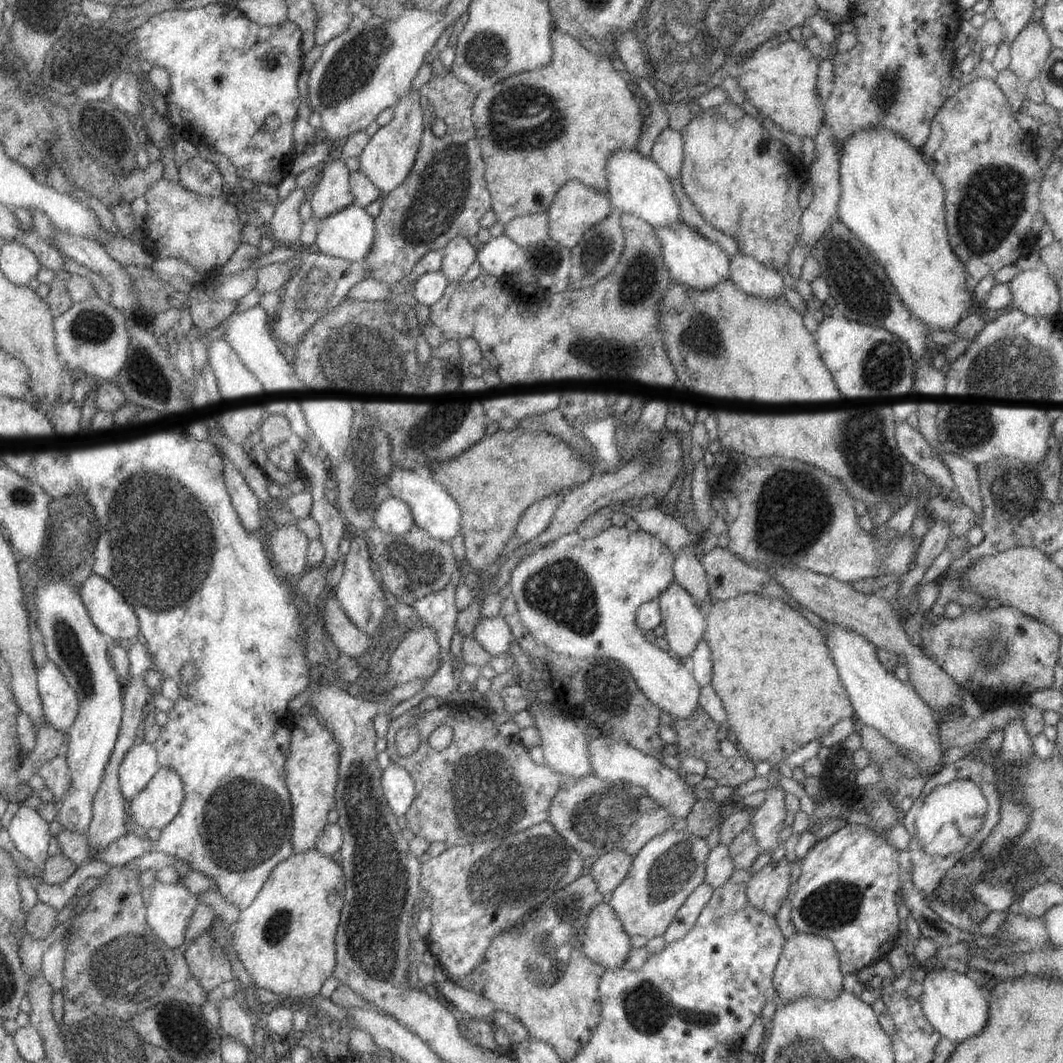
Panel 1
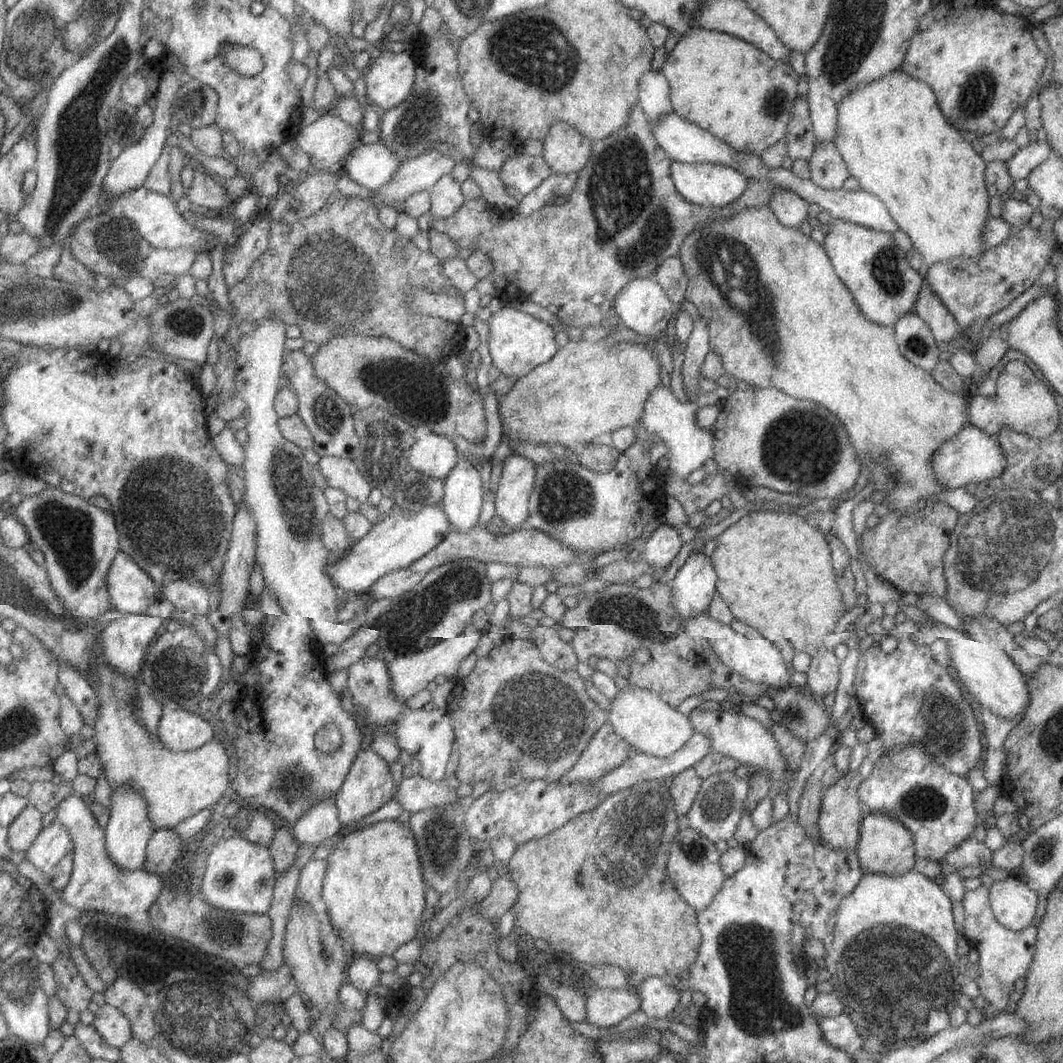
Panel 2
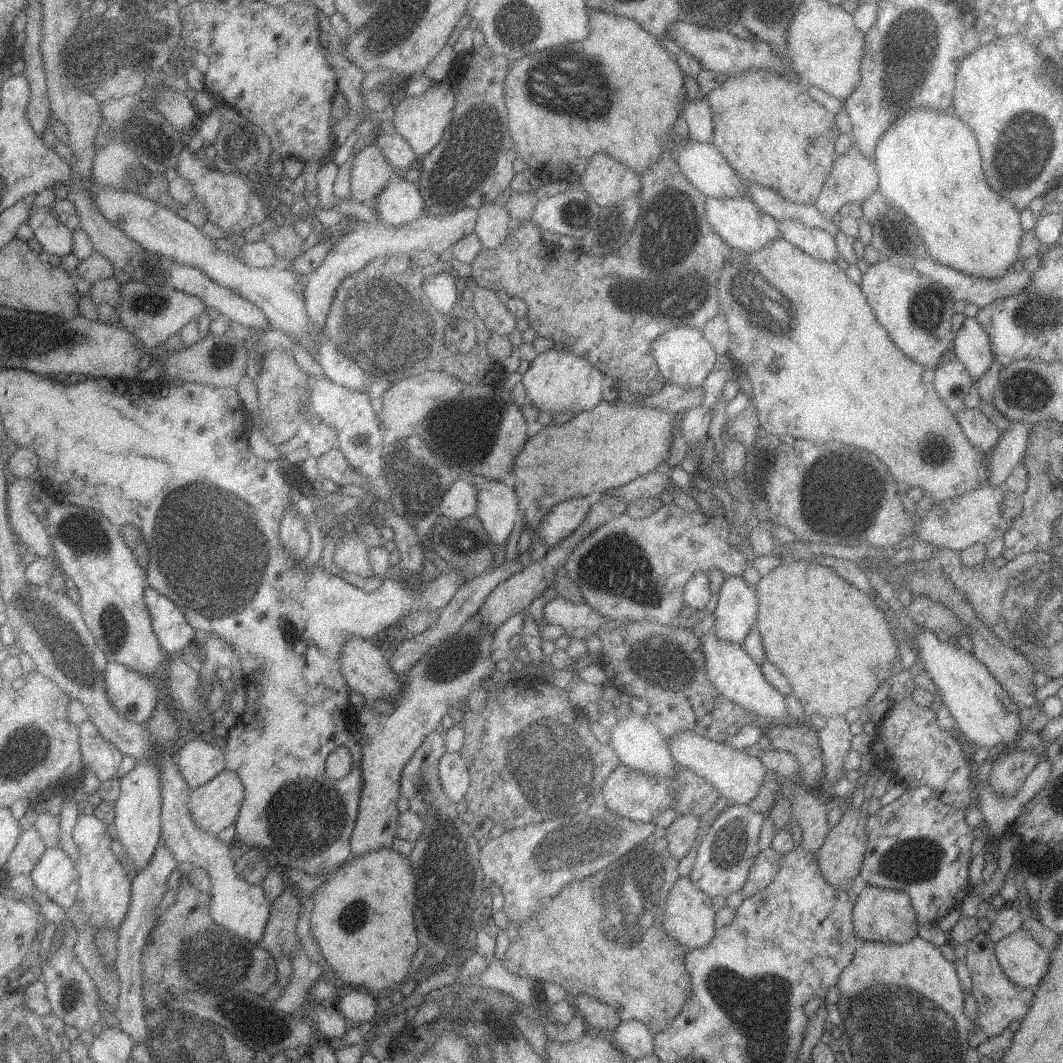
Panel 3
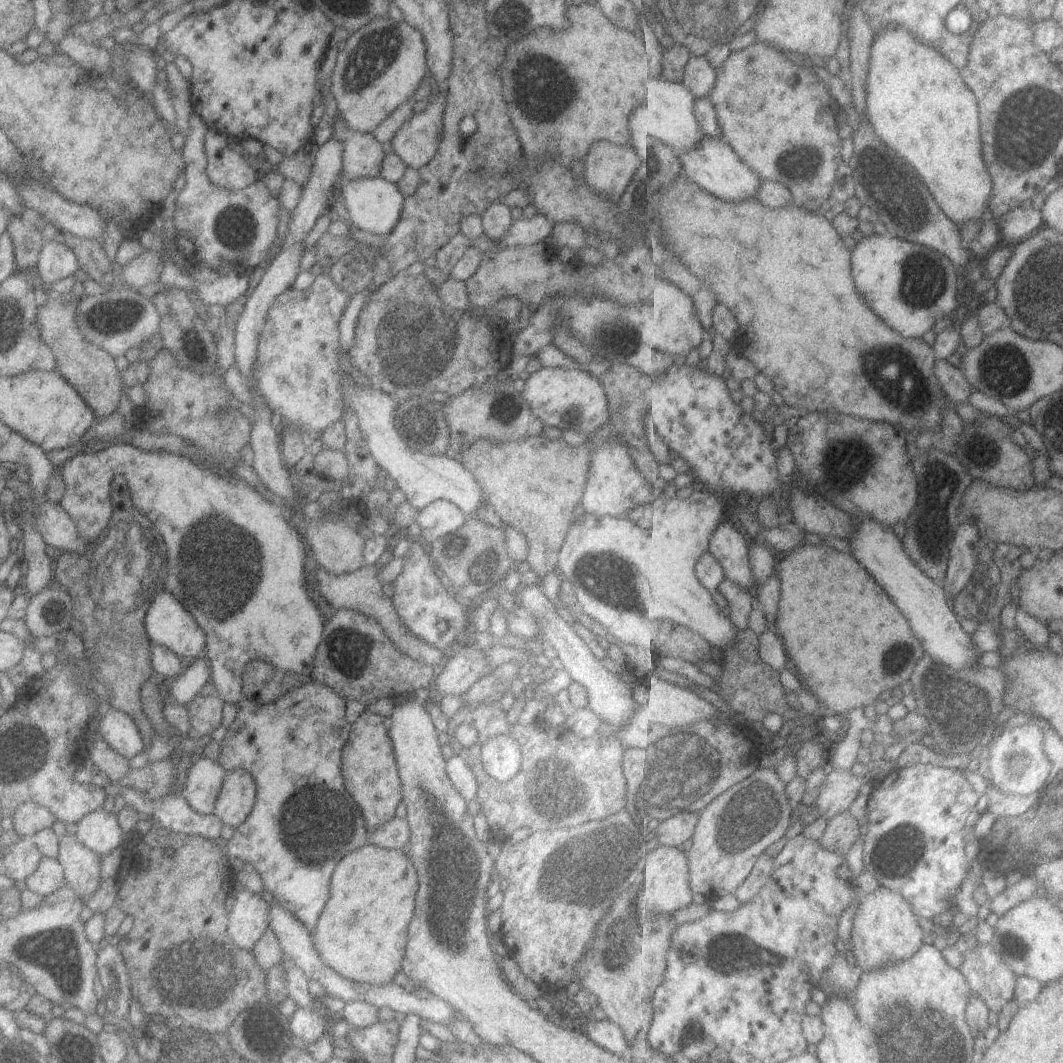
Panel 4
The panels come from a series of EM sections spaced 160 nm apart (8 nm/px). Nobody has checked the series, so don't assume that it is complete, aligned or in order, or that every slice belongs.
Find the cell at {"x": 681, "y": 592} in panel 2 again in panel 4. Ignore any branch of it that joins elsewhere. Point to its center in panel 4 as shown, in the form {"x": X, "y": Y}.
{"x": 729, "y": 546}

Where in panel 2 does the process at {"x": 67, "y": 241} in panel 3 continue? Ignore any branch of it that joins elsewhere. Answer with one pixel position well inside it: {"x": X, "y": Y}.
{"x": 6, "y": 195}

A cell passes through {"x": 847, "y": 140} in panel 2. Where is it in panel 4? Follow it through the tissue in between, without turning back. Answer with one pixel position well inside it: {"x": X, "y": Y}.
{"x": 916, "y": 101}

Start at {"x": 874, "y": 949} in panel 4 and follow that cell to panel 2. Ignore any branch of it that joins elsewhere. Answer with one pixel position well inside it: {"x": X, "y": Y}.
{"x": 885, "y": 848}

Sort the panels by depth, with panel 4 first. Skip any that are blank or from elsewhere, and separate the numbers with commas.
4, 1, 3, 2

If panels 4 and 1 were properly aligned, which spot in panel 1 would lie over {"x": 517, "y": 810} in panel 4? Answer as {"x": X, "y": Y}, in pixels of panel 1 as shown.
{"x": 449, "y": 818}

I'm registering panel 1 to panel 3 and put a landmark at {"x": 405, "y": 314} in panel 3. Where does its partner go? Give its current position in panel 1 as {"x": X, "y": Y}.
{"x": 363, "y": 354}

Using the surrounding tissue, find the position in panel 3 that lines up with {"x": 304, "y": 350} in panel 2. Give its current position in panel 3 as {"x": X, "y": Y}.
{"x": 343, "y": 389}

